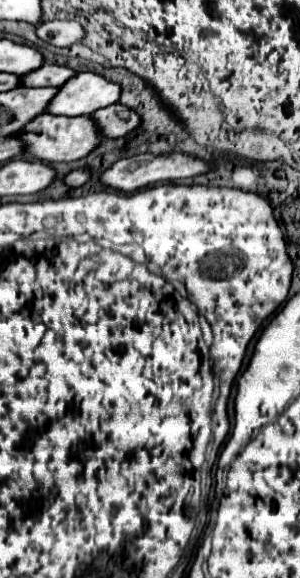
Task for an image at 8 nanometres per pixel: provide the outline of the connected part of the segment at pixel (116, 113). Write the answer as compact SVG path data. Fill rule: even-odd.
M121 103L95 111L91 117L97 119L97 123L101 123L101 131L105 131L105 135L111 139L125 137L125 135L137 131L137 127L141 125L141 117L133 109L129 109Z

